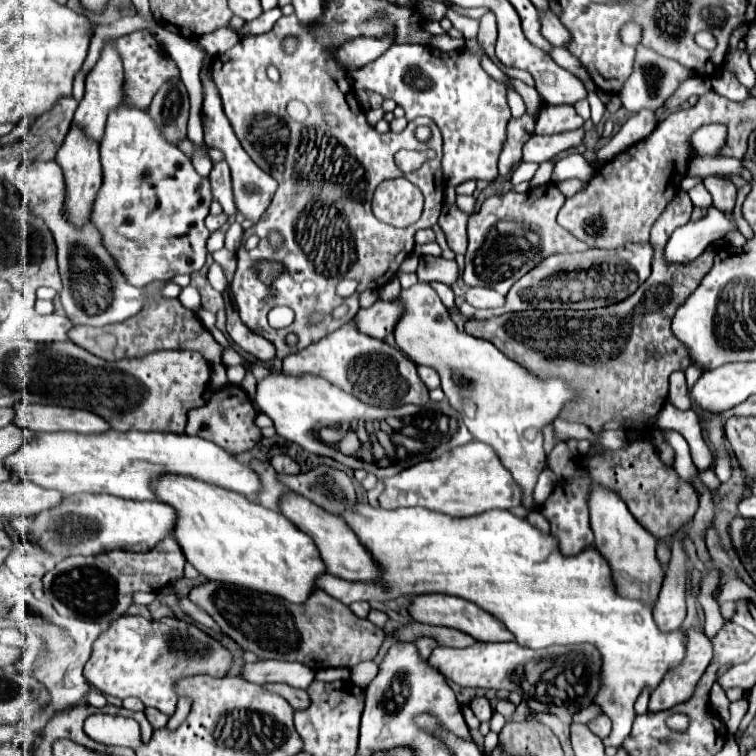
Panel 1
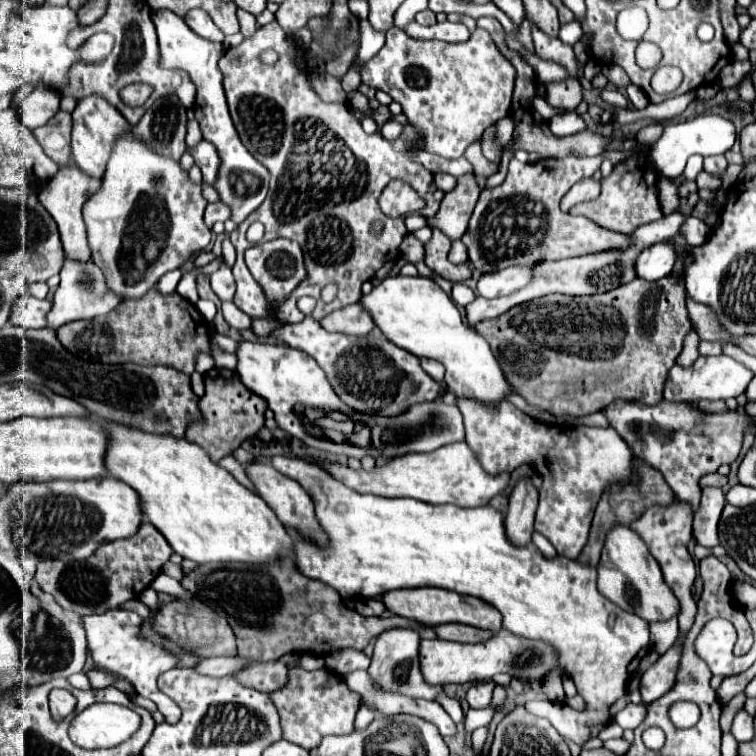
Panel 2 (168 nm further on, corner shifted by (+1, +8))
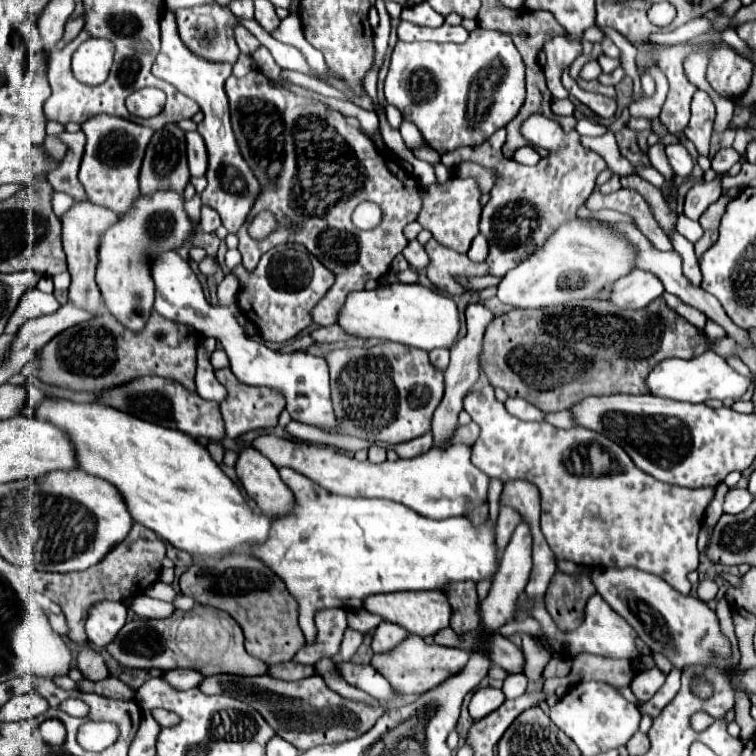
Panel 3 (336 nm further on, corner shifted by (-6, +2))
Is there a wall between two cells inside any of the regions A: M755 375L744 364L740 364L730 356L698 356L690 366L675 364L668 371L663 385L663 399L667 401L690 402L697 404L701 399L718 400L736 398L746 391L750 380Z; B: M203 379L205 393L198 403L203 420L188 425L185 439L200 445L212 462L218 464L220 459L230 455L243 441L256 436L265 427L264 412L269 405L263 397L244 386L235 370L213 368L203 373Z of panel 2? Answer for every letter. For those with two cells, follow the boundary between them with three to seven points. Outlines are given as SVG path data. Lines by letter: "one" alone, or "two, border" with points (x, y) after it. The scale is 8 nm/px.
A: one
B: one

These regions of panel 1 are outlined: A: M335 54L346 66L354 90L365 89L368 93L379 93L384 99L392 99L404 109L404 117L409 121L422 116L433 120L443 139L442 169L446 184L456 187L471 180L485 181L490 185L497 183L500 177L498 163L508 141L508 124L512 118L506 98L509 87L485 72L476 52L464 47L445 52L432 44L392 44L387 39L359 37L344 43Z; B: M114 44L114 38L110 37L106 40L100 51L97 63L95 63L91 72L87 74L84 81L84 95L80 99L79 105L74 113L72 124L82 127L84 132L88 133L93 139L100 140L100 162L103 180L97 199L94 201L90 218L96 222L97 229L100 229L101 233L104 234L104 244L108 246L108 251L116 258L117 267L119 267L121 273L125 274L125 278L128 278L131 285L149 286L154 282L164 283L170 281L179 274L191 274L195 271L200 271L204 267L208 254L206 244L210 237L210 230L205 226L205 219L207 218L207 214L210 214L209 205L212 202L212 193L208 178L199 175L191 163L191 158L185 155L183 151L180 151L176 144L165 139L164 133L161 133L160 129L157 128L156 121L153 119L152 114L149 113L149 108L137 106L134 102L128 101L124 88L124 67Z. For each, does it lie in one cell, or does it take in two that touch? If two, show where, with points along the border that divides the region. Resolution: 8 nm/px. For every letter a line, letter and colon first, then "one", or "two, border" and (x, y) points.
A: two, border (391, 43), (373, 60), (349, 73)
B: two, border (124, 88), (121, 91), (121, 98), (117, 105), (107, 115), (100, 140)

